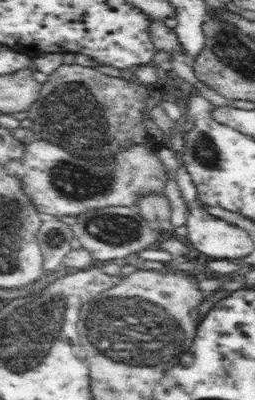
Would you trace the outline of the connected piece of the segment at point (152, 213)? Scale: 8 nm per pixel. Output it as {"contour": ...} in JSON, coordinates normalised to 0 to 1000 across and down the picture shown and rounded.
{"contour":[[[569,488],[545,493],[529,518],[545,523],[545,533],[561,533],[561,548],[616,568],[616,578],[631,578],[639,588],[678,588],[686,573],[671,568],[671,498],[624,488]]]}

